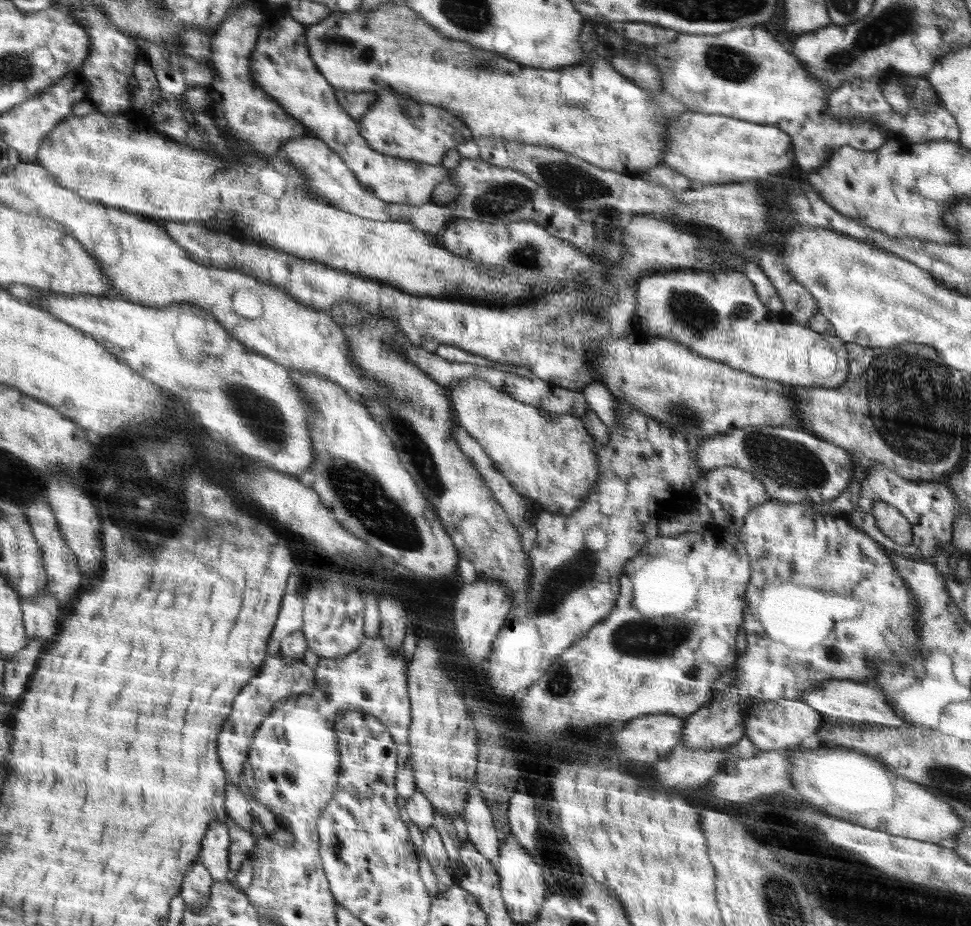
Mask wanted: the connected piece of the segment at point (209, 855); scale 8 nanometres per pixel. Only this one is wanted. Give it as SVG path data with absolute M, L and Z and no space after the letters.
M214 822L209 825L205 841L201 844L198 858L211 873L214 882L224 882L230 877L228 853L230 848L229 830L225 823Z

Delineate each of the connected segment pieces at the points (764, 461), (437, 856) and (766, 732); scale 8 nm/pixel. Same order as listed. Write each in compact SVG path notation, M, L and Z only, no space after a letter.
M761 426L735 428L733 431L715 437L704 438L697 446L695 462L702 470L714 470L720 467L736 467L752 472L753 477L761 480L766 493L772 501L790 502L794 504L825 503L832 500L848 488L853 475L853 458L845 449L836 444L826 442L804 429Z
M430 827L423 836L424 853L437 880L444 883L447 887L455 884L456 878L454 877L453 868L451 867L440 834L433 827Z
M766 700L754 702L744 718L742 735L747 736L760 750L776 751L800 746L804 738L818 734L824 724L824 716L800 700Z

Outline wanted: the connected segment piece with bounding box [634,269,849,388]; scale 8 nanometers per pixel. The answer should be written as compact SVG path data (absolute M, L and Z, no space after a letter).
M692 269L679 273L671 271L648 274L637 284L636 296L634 325L637 330L674 340L699 356L727 364L730 368L796 387L836 388L848 378L848 349L841 338L816 332L807 325L786 318L779 321L768 319L768 310L759 299L754 286L740 272L721 273Z

